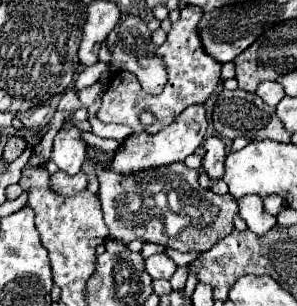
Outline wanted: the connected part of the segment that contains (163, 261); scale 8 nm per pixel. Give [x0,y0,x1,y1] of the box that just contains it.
[146,252,176,280]

